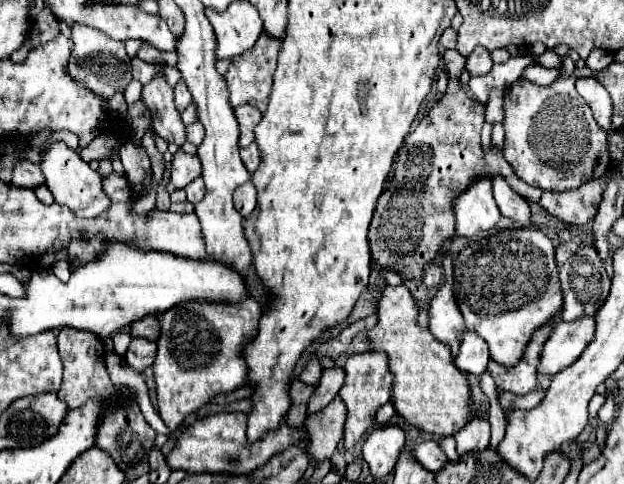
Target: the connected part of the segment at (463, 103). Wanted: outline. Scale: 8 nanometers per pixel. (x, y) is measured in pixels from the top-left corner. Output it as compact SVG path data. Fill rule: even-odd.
M447 49L443 55L449 81L445 95L431 107L431 111L419 121L419 125L405 137L397 161L393 165L393 177L387 189L381 193L371 225L369 225L369 247L373 265L387 271L397 271L401 279L423 277L425 267L445 251L447 241L455 233L455 217L451 215L451 195L463 191L471 181L471 175L503 175L507 183L523 197L537 201L561 221L573 225L585 225L595 217L603 183L607 177L593 179L573 191L543 191L539 187L527 187L521 179L513 175L511 165L505 161L503 153L481 149L481 127L485 123L485 107L473 101L463 89L459 75L465 65L465 57L455 49Z

